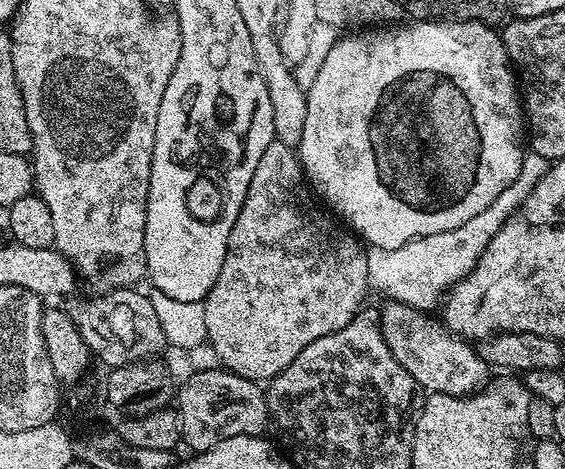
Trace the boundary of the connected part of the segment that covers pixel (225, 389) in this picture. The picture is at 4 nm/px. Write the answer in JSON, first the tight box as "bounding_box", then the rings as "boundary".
{"bounding_box":[177,367,269,450],"boundary":[[[222,367],[203,369],[187,381],[187,386],[177,393],[177,412],[181,422],[181,437],[192,445],[192,450],[211,449],[219,441],[233,435],[257,437],[269,429],[267,394],[258,381],[250,381]]]}

